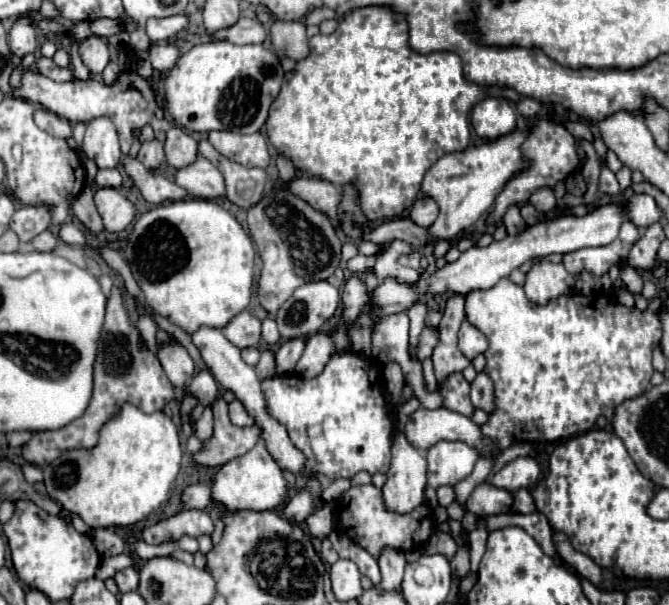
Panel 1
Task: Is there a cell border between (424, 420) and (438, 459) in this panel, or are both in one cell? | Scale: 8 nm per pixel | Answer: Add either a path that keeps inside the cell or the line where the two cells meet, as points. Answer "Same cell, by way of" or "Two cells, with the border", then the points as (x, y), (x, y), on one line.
Two cells, with the border (425, 453), (439, 441), (462, 441), (473, 447), (480, 457)

